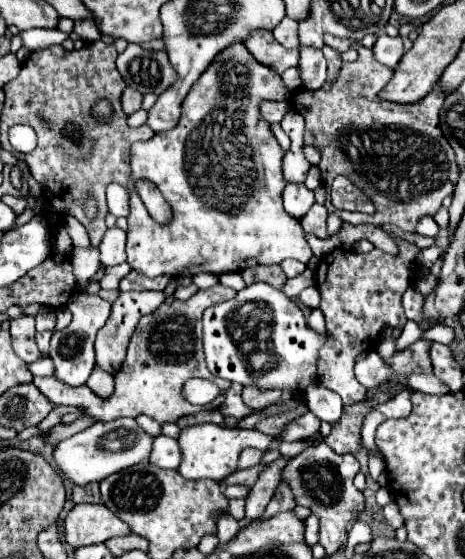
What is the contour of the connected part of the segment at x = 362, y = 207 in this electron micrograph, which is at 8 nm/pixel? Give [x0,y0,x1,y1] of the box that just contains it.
[334,176,376,214]

